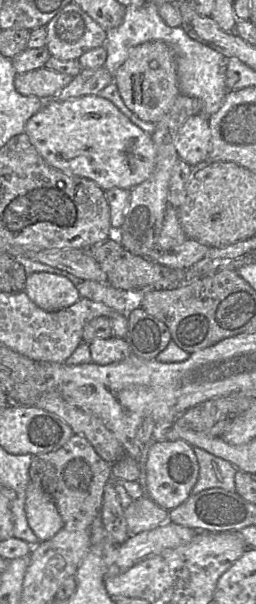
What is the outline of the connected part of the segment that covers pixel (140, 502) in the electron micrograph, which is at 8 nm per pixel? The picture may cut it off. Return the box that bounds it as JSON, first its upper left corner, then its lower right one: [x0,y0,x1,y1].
[123,495,170,535]

